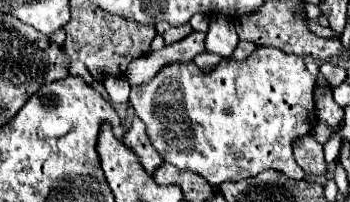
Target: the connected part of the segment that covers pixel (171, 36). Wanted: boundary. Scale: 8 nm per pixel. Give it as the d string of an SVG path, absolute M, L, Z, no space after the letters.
M158 22L158 24L156 24L156 30L158 30L158 34L164 38L166 44L172 44L172 42L178 42L178 40L186 38L186 36L192 32L192 26L190 26L190 24L172 26L172 24L168 24L168 22Z

